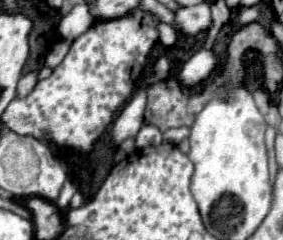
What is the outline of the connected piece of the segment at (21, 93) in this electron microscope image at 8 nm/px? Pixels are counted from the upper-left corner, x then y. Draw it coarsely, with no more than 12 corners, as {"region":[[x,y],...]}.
{"region":[[37,73],[19,79],[17,97],[27,97],[37,85]]}

